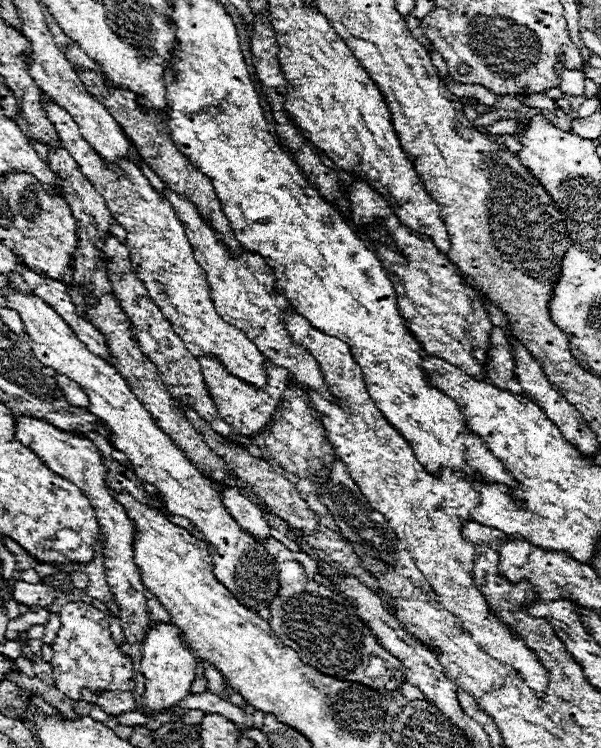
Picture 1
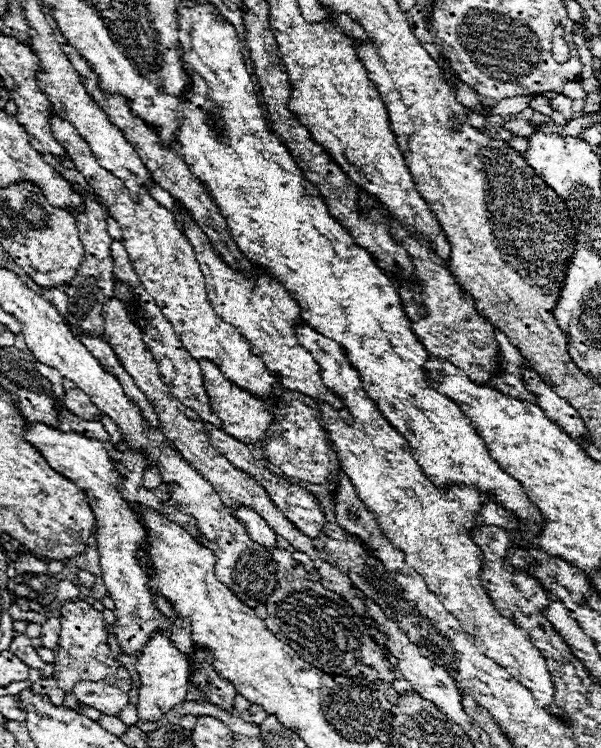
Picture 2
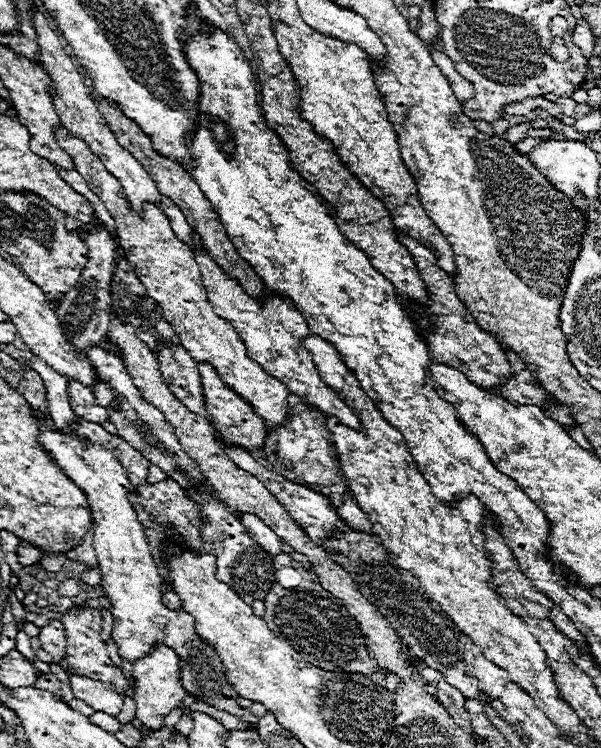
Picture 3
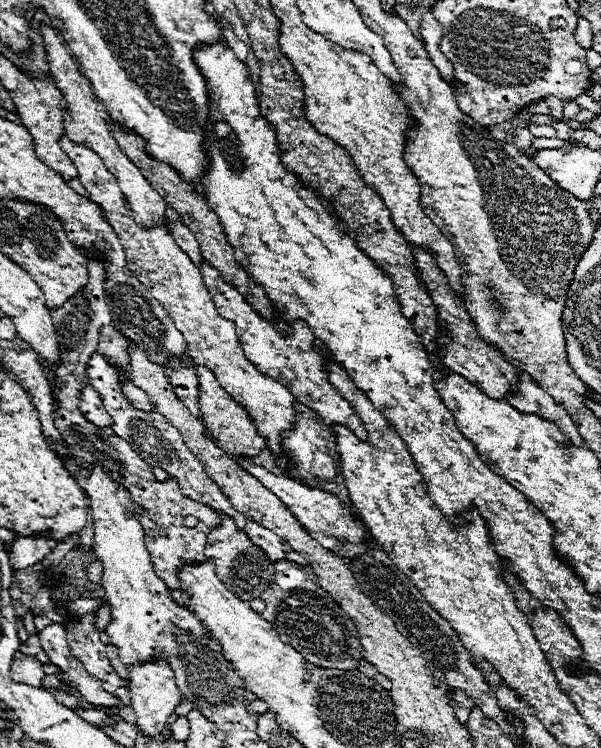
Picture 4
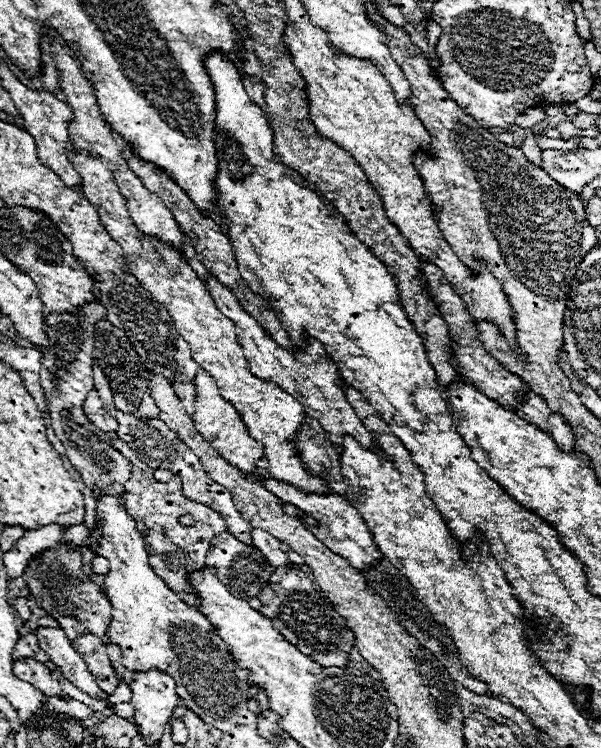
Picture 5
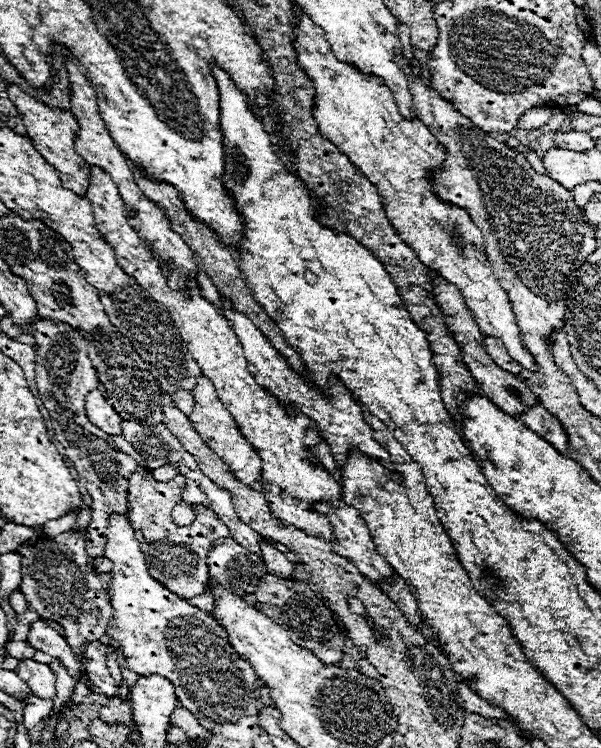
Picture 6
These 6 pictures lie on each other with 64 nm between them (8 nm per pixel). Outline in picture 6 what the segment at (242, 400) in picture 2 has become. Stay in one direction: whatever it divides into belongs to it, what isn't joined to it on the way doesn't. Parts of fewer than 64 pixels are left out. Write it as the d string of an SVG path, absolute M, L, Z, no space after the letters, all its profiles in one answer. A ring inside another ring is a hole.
M198 376L198 384L196 384L196 388L194 388L194 412L192 412L188 418L192 420L194 428L200 432L202 440L206 440L208 448L214 450L214 452L232 468L232 474L234 474L240 482L252 486L252 484L258 480L260 468L262 468L262 458L260 458L260 454L246 442L246 438L242 436L242 432L240 432L238 424L234 422L232 414L228 412L228 408L226 408L226 406L220 402L220 398L216 396L214 384L212 384L206 376Z

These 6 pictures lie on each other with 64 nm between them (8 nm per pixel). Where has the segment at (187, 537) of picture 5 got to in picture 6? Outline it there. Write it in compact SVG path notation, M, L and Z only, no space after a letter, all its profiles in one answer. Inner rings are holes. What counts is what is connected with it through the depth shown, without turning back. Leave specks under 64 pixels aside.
M138 466L134 476L130 476L130 484L128 484L128 518L132 528L138 532L142 544L150 546L150 548L142 548L146 556L148 572L158 582L162 582L170 592L182 598L194 598L204 592L204 586L208 582L208 566L206 566L208 550L212 548L214 540L230 536L230 530L210 508L202 504L192 506L196 512L194 524L176 526L172 520L172 508L174 504L182 502L182 488L184 488L184 476L178 474L170 482L156 482L148 468Z

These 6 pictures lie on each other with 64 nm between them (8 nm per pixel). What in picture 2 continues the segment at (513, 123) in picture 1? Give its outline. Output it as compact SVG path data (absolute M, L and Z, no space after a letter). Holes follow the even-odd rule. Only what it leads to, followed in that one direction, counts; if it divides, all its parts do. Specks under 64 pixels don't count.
M510 120L510 122L506 122L504 126L502 126L504 130L510 130L514 136L518 136L518 138L524 138L524 136L530 136L532 132L534 132L534 126L530 126L526 120Z

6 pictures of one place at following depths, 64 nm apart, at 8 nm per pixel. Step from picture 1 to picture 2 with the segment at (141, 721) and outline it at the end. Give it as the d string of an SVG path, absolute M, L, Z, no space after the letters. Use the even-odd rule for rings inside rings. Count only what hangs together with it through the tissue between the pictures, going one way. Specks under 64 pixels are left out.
M128 704L122 712L120 712L120 716L118 716L124 724L128 724L128 726L132 726L132 724L136 724L136 722L140 722L140 718L138 718L138 714L136 714L136 706L134 704Z

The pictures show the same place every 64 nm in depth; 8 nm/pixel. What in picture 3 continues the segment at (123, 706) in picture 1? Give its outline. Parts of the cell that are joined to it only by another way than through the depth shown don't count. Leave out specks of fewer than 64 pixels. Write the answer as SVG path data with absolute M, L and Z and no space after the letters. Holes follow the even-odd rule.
M70 676L70 686L74 698L84 700L98 712L106 712L110 716L118 716L124 704L124 694L116 690L108 690L100 680L90 680L86 676Z

